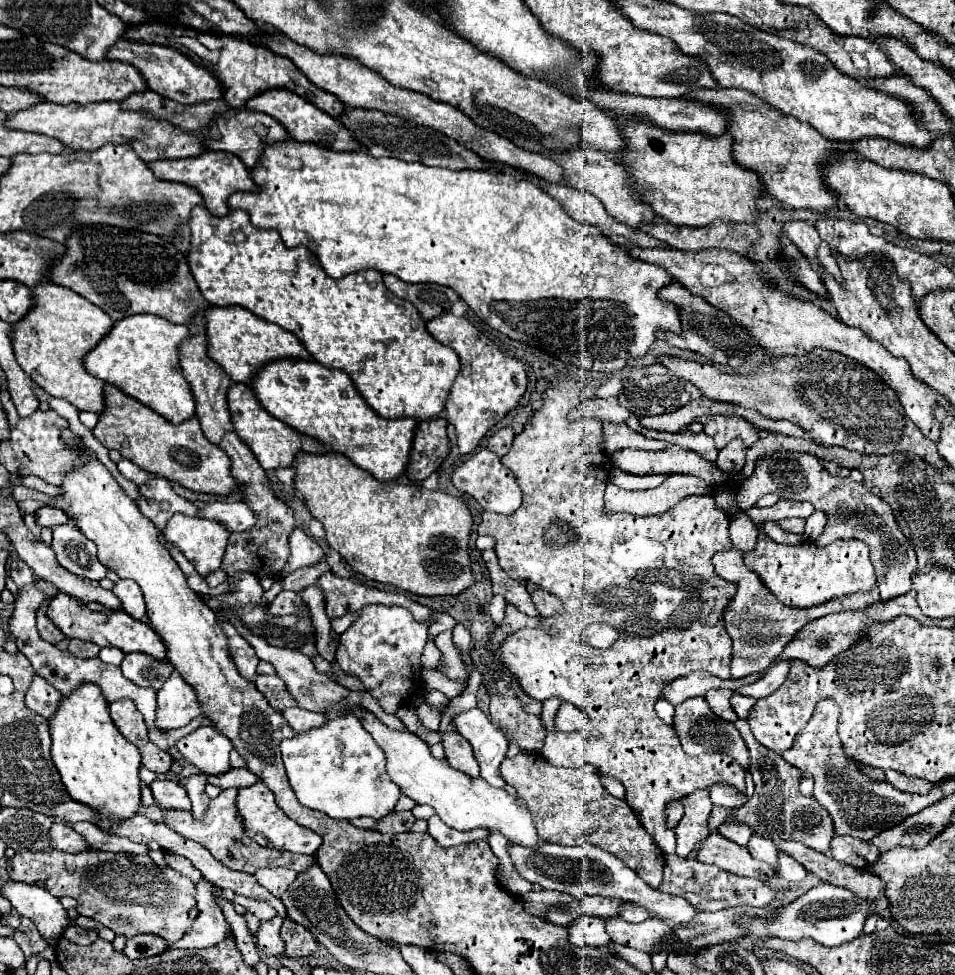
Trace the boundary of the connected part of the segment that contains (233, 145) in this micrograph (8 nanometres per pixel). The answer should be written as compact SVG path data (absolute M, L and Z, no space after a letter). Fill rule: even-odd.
M240 109L240 111L228 111L228 115L216 119L206 131L204 131L204 147L210 151L228 151L238 155L248 169L254 169L254 165L260 161L266 145L282 143L290 139L288 131L284 125L280 125L276 119L272 119L266 113L256 113L250 109Z

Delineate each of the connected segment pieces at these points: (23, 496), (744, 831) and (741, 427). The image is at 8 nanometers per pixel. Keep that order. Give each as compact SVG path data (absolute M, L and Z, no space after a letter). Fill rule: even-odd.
M10 485L10 487L12 487L12 497L14 497L18 503L31 499L42 501L45 505L48 505L52 500L48 495L34 491L34 489L28 489L28 487L24 487L24 485Z
M724 823L722 827L720 827L720 833L724 835L724 837L728 837L730 841L738 841L738 845L748 845L748 841L750 841L750 835L752 835L752 829L746 825L740 825L740 823L736 823L736 827L734 827L734 823L732 825L728 825L728 823Z
M726 415L708 417L708 421L704 425L704 433L716 441L718 449L728 445L728 441L734 437L742 437L746 447L750 447L758 439L756 427L752 427L748 421L744 421L740 417L726 417Z

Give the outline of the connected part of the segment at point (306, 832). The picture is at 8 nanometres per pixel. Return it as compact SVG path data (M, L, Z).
M256 783L244 789L238 789L238 799L236 799L240 817L244 821L244 827L248 835L266 847L276 847L276 849L288 849L292 853L304 853L304 855L314 855L318 847L322 845L322 837L302 825L298 825L294 819L290 819L274 801L272 791L264 783Z

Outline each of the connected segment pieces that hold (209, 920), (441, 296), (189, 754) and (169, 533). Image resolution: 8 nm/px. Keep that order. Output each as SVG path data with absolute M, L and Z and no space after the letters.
M202 879L196 887L196 901L202 903L202 909L198 913L198 917L194 919L192 927L186 931L186 935L176 941L170 943L166 947L166 951L170 949L202 949L202 947L212 947L216 943L220 943L226 933L230 931L222 909L216 903L216 895L220 893L218 887L214 887L212 883L208 883L206 879Z
M384 275L386 287L400 299L410 301L422 315L424 321L440 317L450 311L452 303L458 301L458 293L444 285L434 283L404 283L394 275Z
M198 727L194 733L182 737L176 747L192 765L202 769L206 775L222 775L232 769L232 741L220 735L214 727Z
M180 513L172 515L162 535L176 545L202 577L220 567L228 543L228 531L220 523Z

